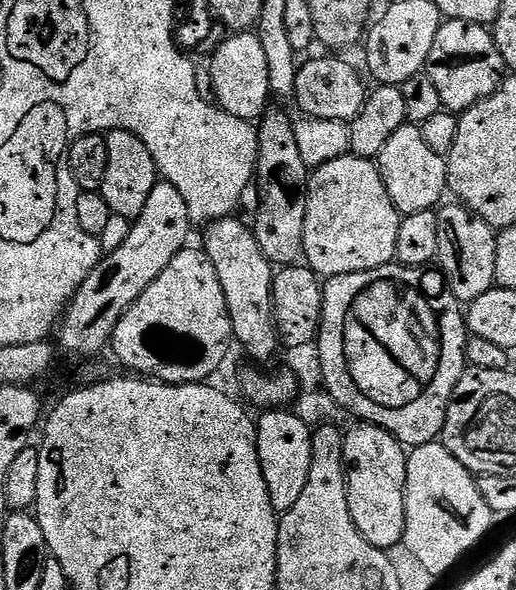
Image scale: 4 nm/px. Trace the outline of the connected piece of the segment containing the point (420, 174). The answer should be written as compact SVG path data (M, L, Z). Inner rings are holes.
M406 122L398 130L394 130L386 146L382 146L378 167L386 186L386 194L390 194L401 217L433 211L448 192L447 159L434 154L434 150L426 146L426 138L422 138L422 130L417 125Z

